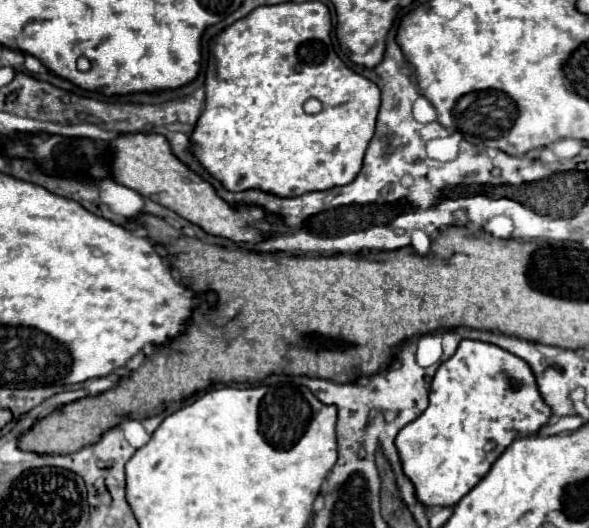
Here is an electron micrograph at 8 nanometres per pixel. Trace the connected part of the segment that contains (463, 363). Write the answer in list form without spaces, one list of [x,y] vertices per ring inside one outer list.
[[[464,339],[458,351],[448,361],[440,363],[430,385],[430,405],[398,433],[396,449],[404,475],[416,489],[416,499],[426,507],[454,507],[490,471],[492,463],[516,437],[538,435],[550,417],[552,411],[544,405],[526,361],[498,345]]]

